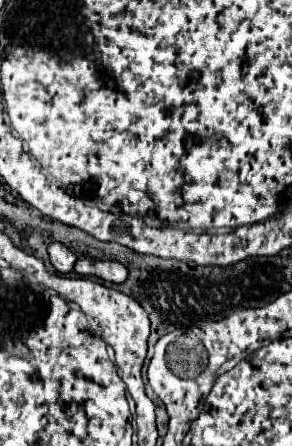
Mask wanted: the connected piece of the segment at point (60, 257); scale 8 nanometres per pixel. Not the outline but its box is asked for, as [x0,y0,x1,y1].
[48,242,76,274]

